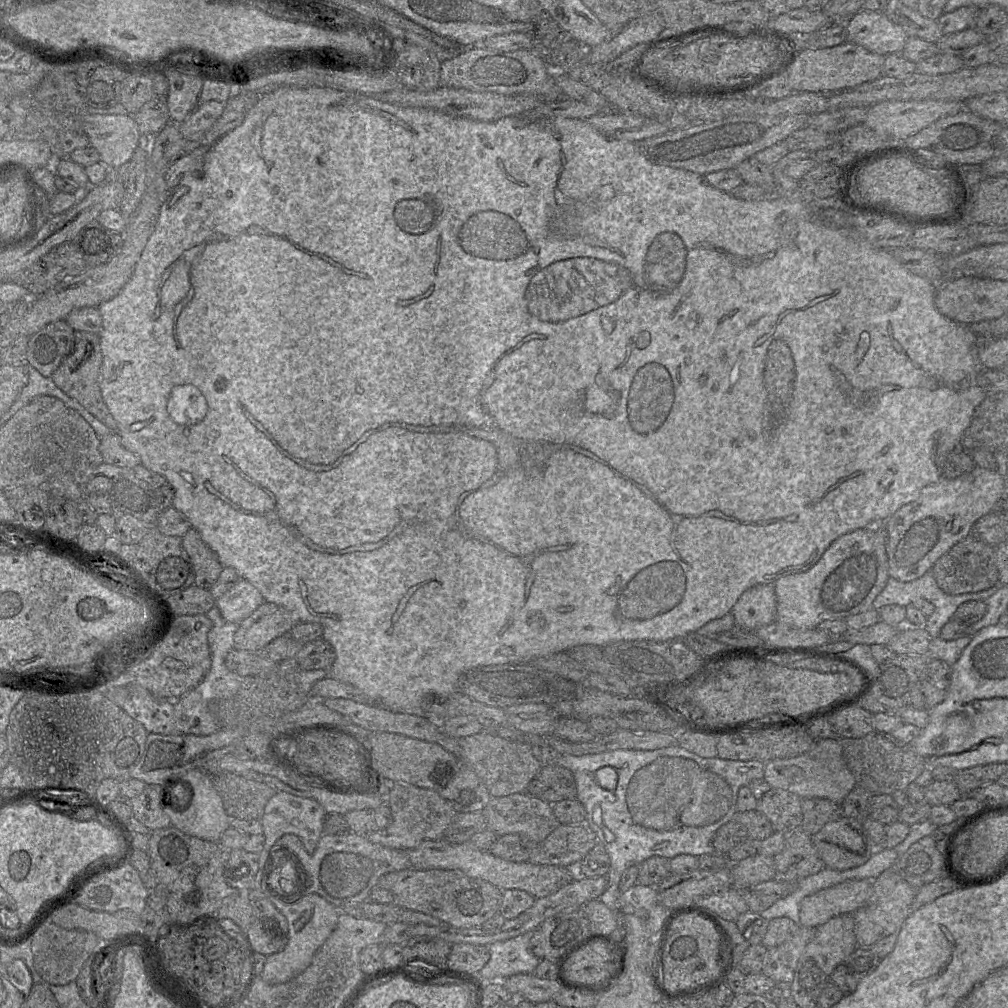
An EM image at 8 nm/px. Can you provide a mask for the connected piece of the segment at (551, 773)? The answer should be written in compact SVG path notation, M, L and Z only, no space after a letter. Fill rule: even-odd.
M547 763L529 783L526 793L554 804L576 798L577 785L571 770L557 763Z

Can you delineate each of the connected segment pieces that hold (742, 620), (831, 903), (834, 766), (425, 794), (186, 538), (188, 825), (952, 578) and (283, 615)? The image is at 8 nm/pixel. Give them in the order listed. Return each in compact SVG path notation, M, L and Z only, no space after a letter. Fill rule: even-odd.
M773 583L757 584L745 590L730 611L735 627L754 631L776 620L776 595Z
M847 880L805 897L800 903L799 923L817 928L830 919L854 914L871 895L871 881Z
M839 738L816 740L809 751L797 757L766 762L763 779L770 788L787 790L800 798L828 799L839 804L856 786L855 778L844 759Z
M389 782L385 797L392 813L392 822L386 828L378 829L367 837L370 841L389 848L410 850L425 840L443 839L446 829L457 814L438 792L406 782Z
M192 528L182 537L182 546L194 568L194 585L209 590L224 568L217 555L202 540L201 535Z
M193 769L188 771L185 775L182 775L180 779L177 779L175 783L176 788L173 790L173 802L169 799L169 791L173 788L167 789L167 796L166 796L166 804L164 802L164 812L169 816L171 820L171 826L179 829L183 833L202 839L206 841L210 841L213 843L218 843L223 835L223 833L232 825L232 820L241 820L241 819L231 819L225 809L223 807L222 799L217 792L213 780L211 776L202 769Z
M969 535L954 545L932 566L931 573L938 587L948 595L980 592L1000 586L998 570L995 565L994 546Z
M265 602L239 624L234 650L259 652L276 638L287 635L297 623L286 609Z

